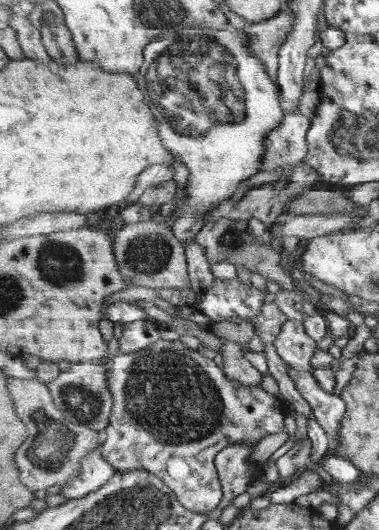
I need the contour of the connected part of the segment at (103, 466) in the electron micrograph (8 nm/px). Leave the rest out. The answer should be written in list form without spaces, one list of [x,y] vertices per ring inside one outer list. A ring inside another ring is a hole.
[[[102,444],[94,452],[90,453],[92,453],[92,456],[96,456],[98,460],[82,461],[83,470],[81,476],[66,484],[60,492],[68,500],[84,498],[88,494],[96,492],[102,486],[105,486],[118,472],[102,454]]]

